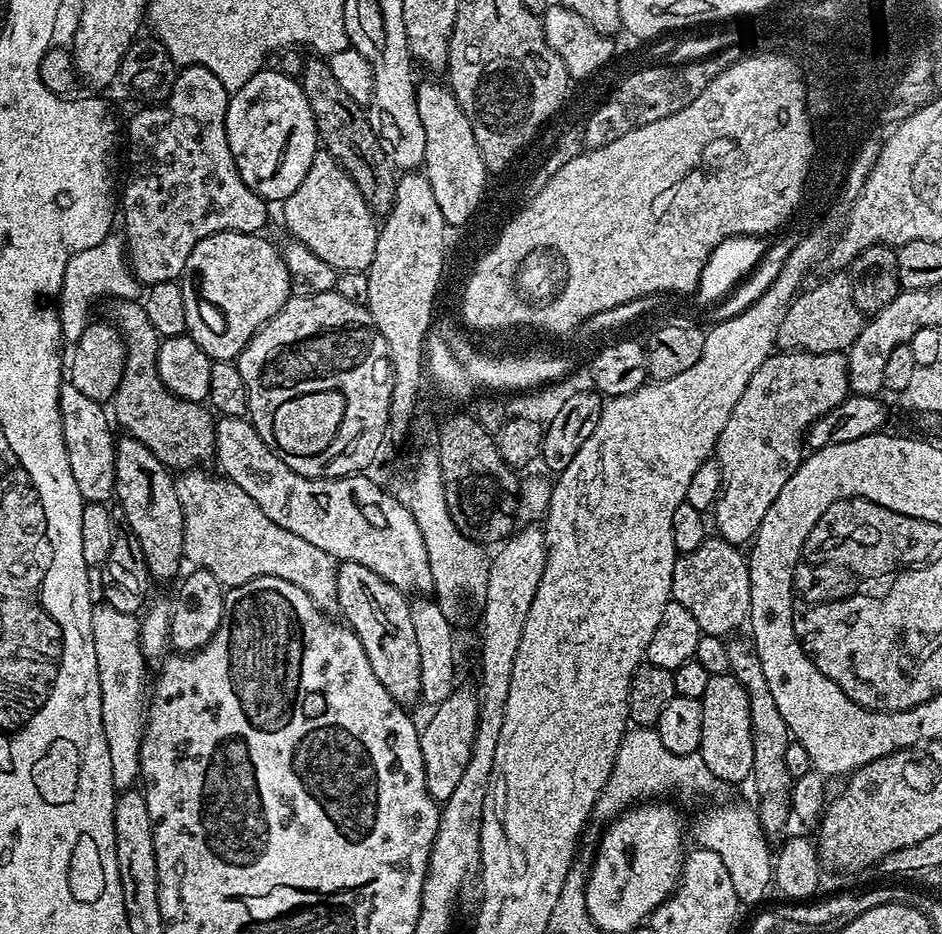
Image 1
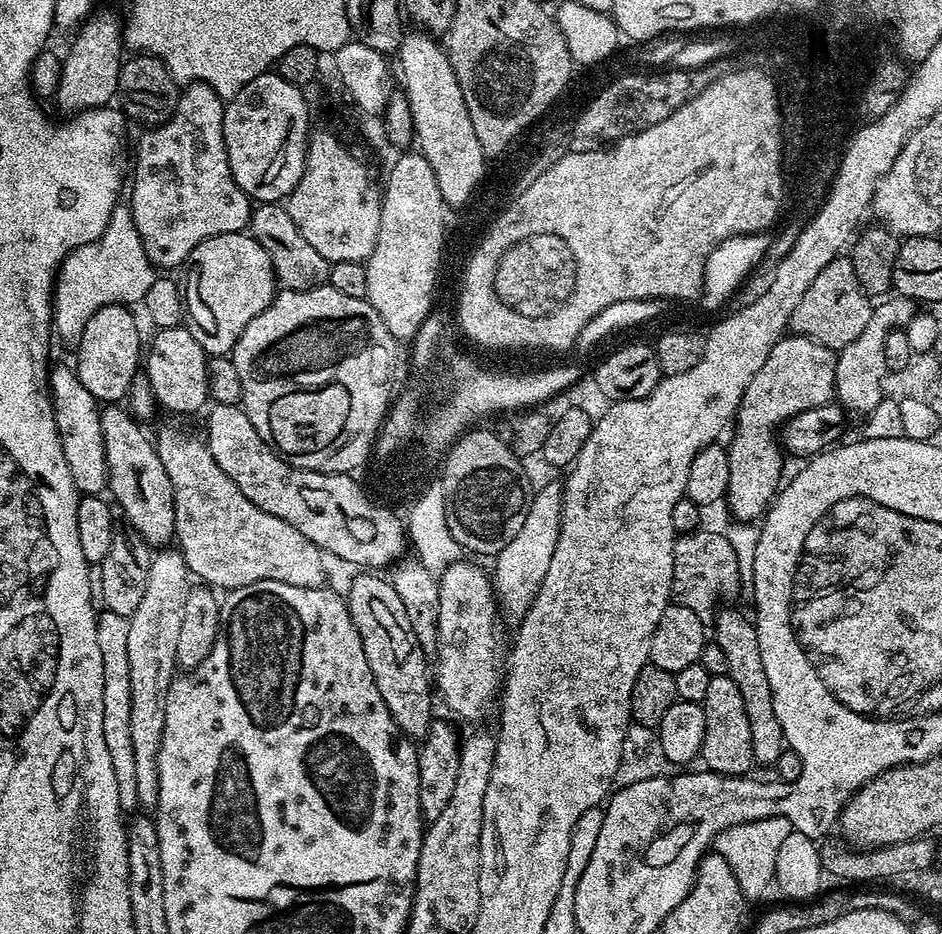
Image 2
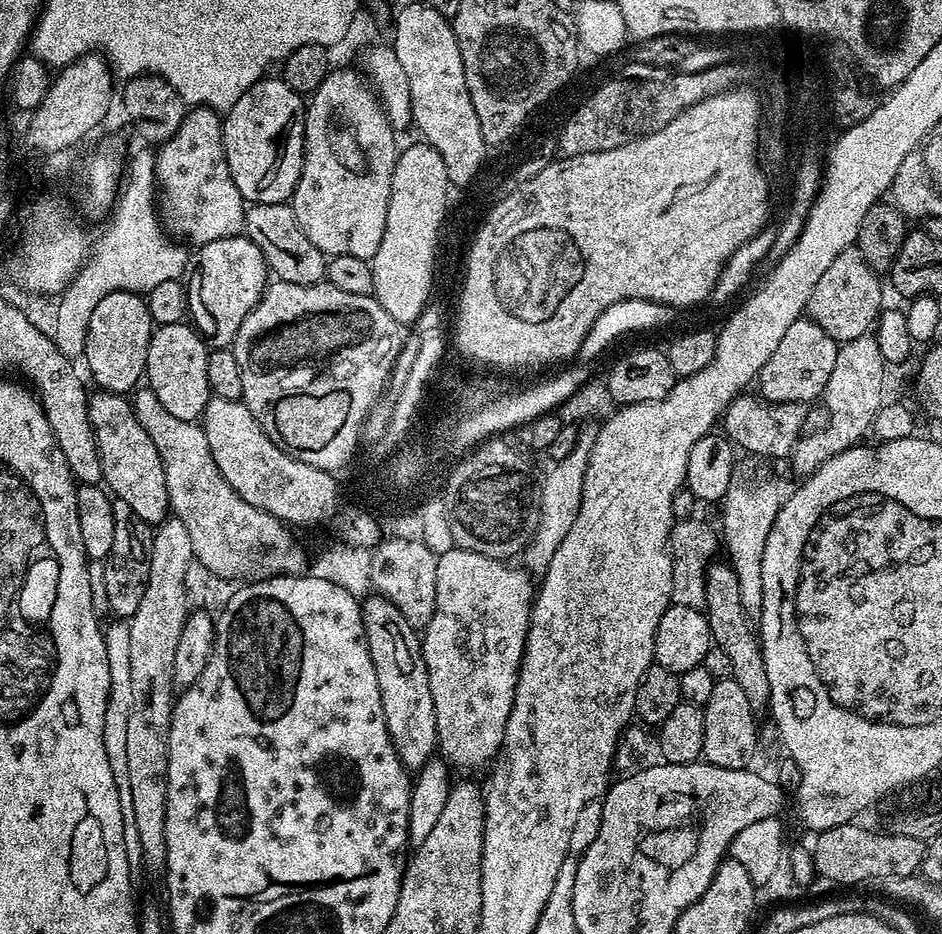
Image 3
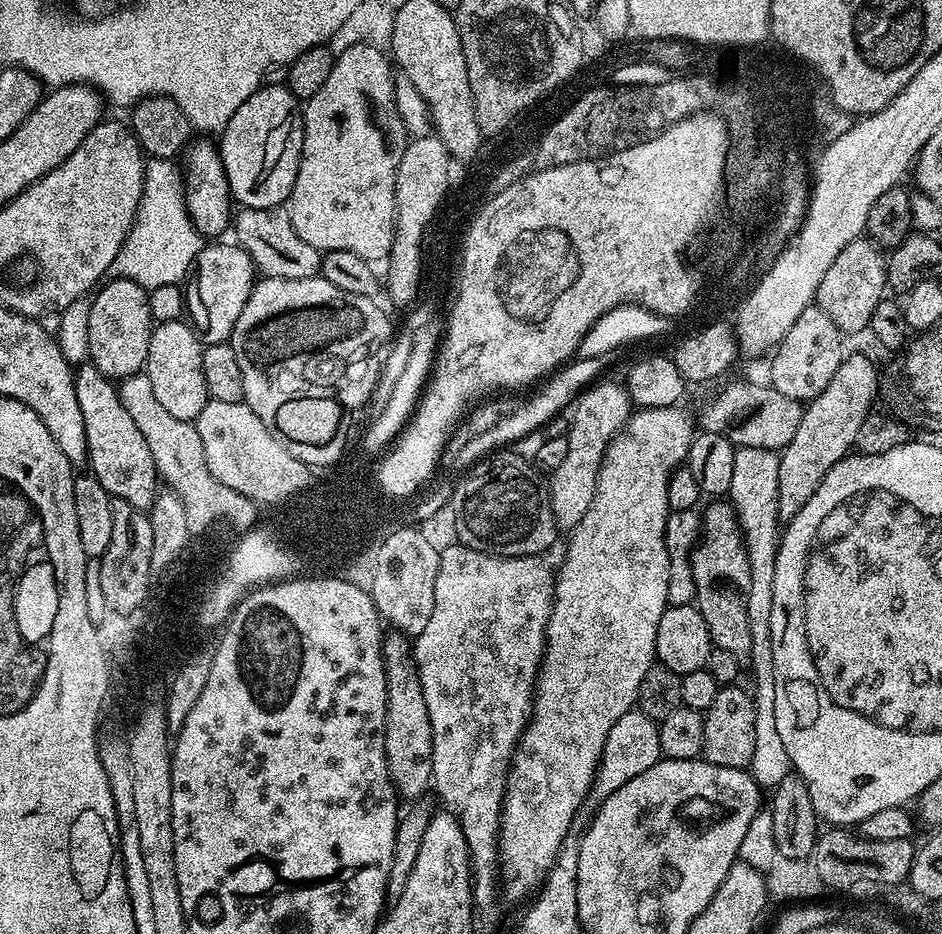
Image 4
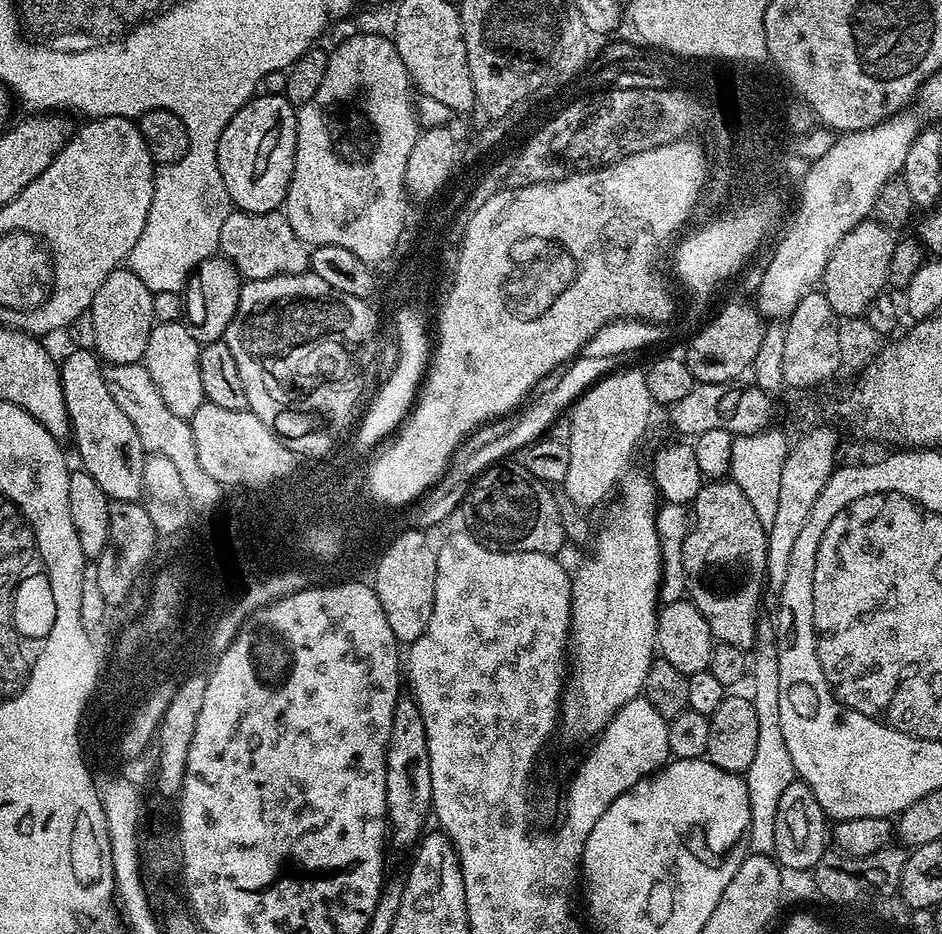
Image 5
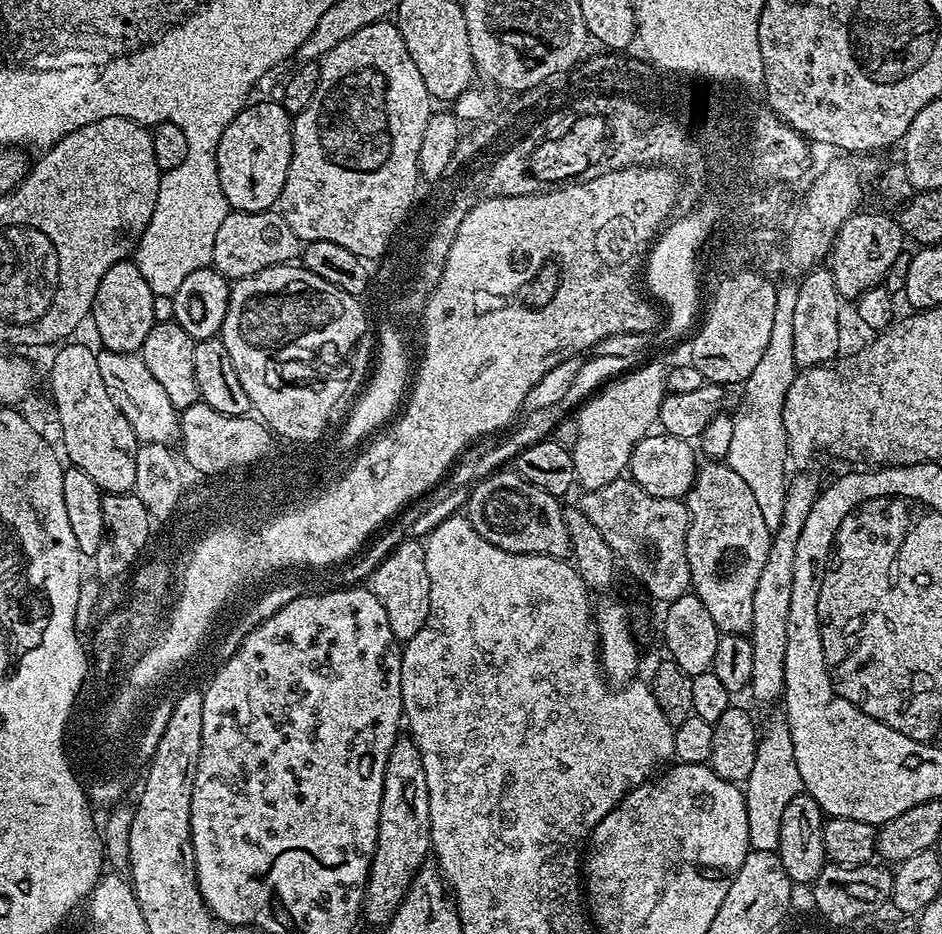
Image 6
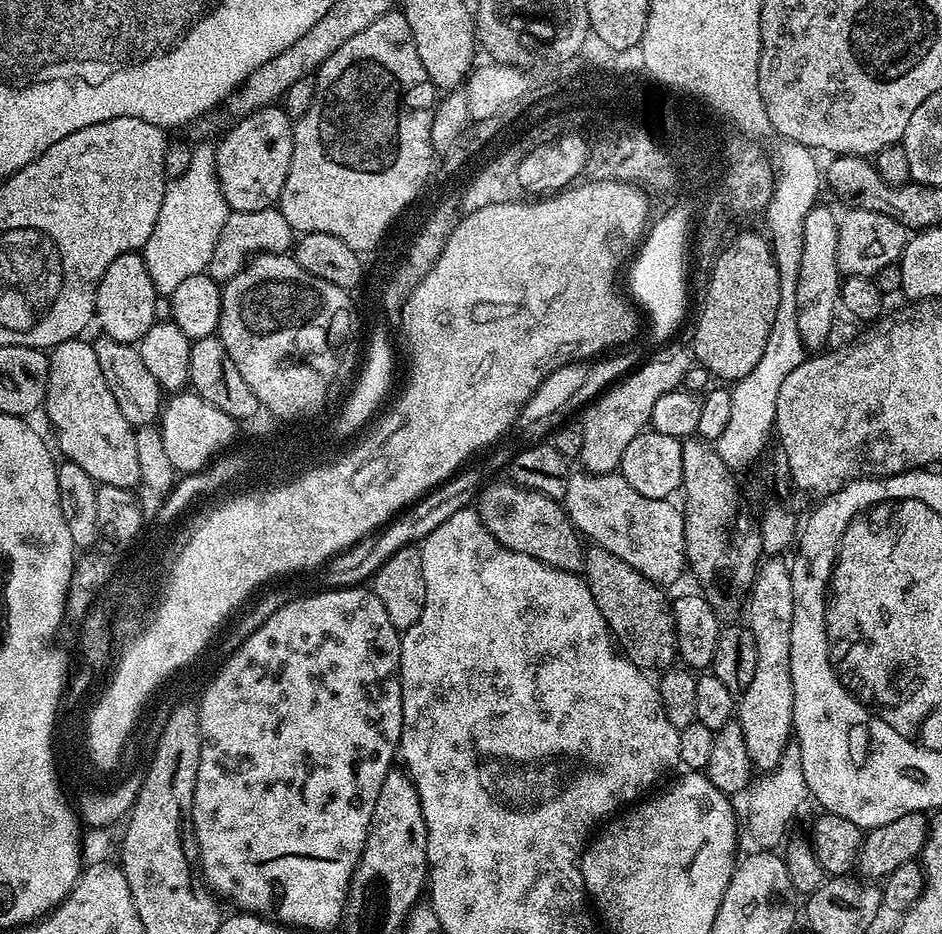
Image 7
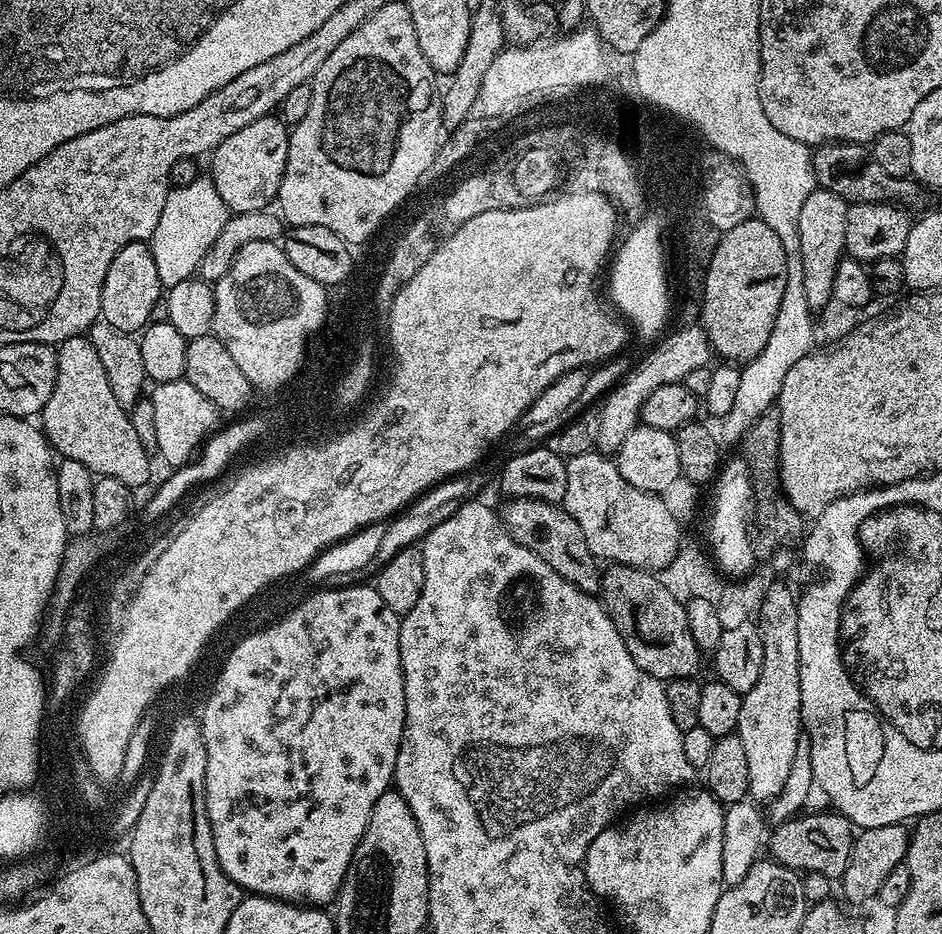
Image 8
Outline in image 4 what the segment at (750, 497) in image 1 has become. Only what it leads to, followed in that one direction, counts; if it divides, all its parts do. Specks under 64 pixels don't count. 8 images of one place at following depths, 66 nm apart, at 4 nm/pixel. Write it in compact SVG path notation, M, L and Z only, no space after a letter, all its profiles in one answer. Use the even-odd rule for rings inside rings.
M819 306L802 310L798 322L794 322L790 330L786 330L786 338L782 338L771 353L771 387L776 388L778 394L786 394L786 398L810 402L815 396L822 394L845 357L845 337L840 328L830 322L830 314L826 314L826 310Z

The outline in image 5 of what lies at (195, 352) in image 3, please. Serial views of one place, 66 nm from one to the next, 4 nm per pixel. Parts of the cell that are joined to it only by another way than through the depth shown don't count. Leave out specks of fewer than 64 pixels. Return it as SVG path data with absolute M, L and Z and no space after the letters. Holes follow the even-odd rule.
M180 320L165 324L153 323L150 342L146 342L143 366L158 386L158 394L162 394L162 402L166 402L166 407L183 420L191 418L198 410L198 406L206 403L202 390L202 378L198 371L201 347L194 338L192 329Z

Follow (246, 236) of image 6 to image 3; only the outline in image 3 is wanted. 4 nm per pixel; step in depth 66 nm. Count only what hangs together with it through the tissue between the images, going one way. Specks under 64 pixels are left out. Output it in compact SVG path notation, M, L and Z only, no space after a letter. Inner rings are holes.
M291 203L251 205L244 214L244 232L248 239L254 242L254 246L258 246L258 250L262 250L264 261L268 263L268 271L276 280L285 280L291 284L306 286L307 284L321 283L325 279L328 260L324 252L318 250L318 246L314 246L314 242L310 242L310 238L306 238L306 234L302 234L302 226L298 226L298 218L294 218Z

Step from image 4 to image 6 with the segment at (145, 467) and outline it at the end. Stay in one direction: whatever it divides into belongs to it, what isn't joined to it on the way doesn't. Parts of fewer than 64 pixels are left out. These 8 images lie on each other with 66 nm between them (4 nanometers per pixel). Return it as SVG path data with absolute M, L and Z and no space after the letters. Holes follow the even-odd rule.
M65 343L55 349L48 384L52 387L52 400L56 403L56 420L60 423L60 436L64 439L63 455L67 463L78 470L86 470L100 491L131 492L134 486L134 458L138 441L130 422L114 406L114 398L102 382L98 370L97 349L84 344Z

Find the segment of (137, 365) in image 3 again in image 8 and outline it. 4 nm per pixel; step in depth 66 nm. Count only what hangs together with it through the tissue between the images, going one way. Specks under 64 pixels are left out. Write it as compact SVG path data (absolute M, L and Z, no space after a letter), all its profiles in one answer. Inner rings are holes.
M141 242L122 246L122 250L114 254L114 262L110 262L110 270L106 270L106 278L102 282L102 320L120 332L139 333L151 321L154 306L161 300L162 287L149 245Z

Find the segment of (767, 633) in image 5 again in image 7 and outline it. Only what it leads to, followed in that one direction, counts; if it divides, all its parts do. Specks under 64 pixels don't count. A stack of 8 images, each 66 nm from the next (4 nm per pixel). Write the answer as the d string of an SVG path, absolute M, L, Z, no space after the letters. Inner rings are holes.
M794 742L784 748L782 758L763 774L757 775L747 789L748 796L748 832L757 840L764 850L776 850L785 843L789 835L788 827L796 816L796 811L809 799L806 778L802 774L802 754L800 747ZM785 835L785 836L784 836ZM781 843L781 844L780 844ZM780 844L780 845L779 845Z

